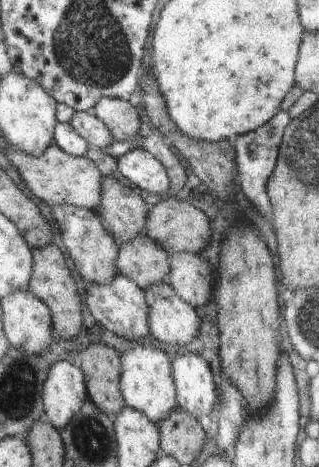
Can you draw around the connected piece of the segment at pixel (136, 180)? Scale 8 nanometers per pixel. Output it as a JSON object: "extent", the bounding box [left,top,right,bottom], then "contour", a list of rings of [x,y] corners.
{"extent":[117,147,169,196],"contour":[[[141,147],[126,152],[117,160],[117,170],[134,188],[152,194],[169,196],[169,176],[166,168]]]}

